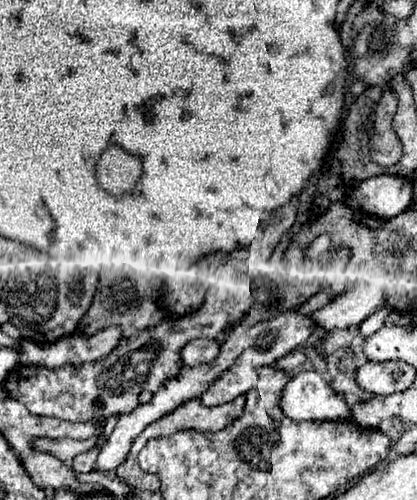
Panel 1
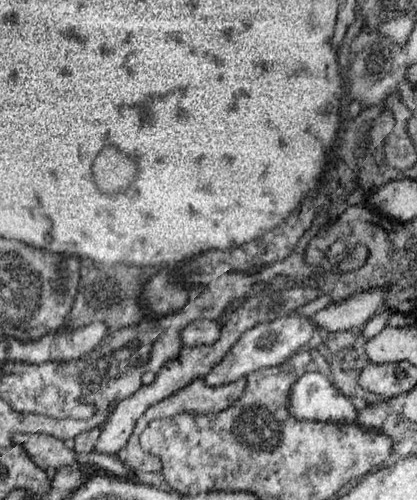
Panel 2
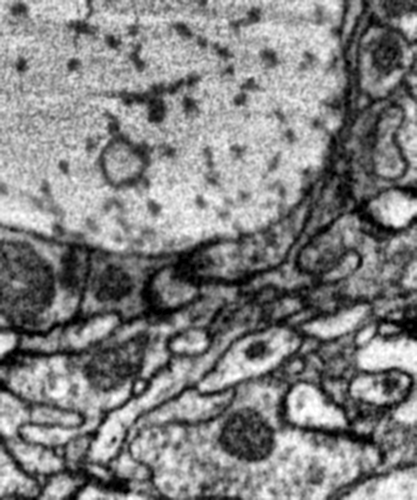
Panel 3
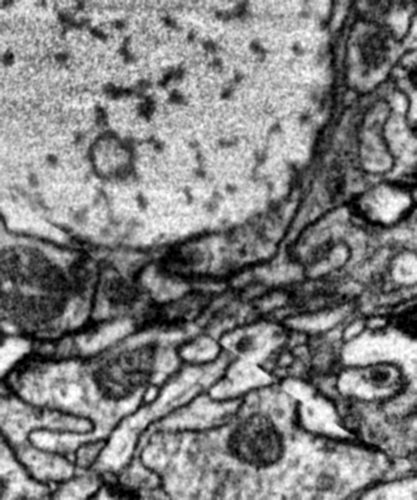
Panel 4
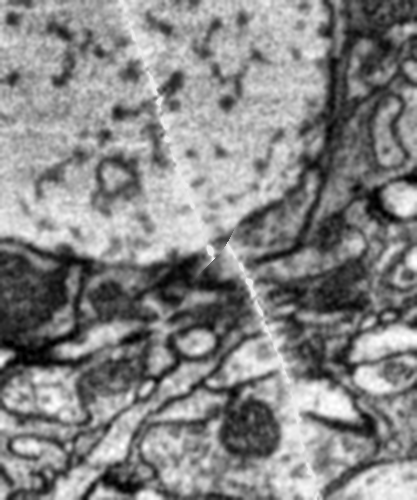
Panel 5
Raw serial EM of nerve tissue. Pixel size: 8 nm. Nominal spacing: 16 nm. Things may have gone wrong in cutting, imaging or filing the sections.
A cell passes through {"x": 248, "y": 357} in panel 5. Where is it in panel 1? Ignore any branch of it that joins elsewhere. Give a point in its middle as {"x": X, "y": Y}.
{"x": 267, "y": 342}

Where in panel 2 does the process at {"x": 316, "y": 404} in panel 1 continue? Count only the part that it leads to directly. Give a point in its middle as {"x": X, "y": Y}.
{"x": 315, "y": 398}

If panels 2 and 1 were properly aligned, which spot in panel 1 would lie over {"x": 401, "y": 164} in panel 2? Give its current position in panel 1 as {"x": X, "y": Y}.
{"x": 384, "y": 161}

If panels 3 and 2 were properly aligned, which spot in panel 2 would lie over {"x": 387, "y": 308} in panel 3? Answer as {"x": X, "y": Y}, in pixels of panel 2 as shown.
{"x": 396, "y": 300}

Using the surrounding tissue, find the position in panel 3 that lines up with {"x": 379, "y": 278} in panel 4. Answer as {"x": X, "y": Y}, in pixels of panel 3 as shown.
{"x": 390, "y": 284}

